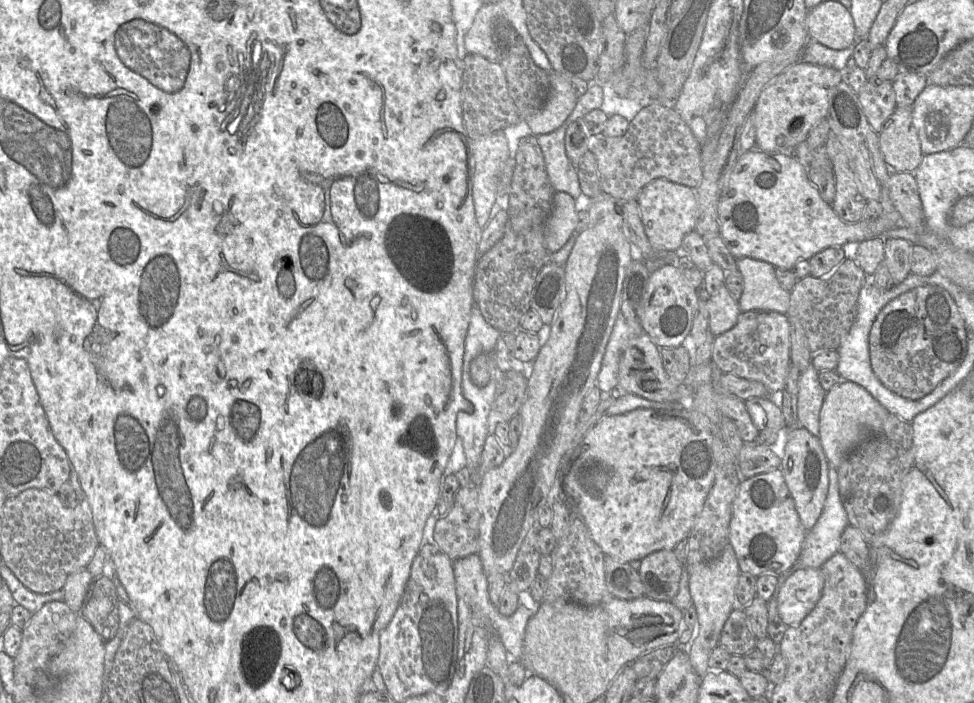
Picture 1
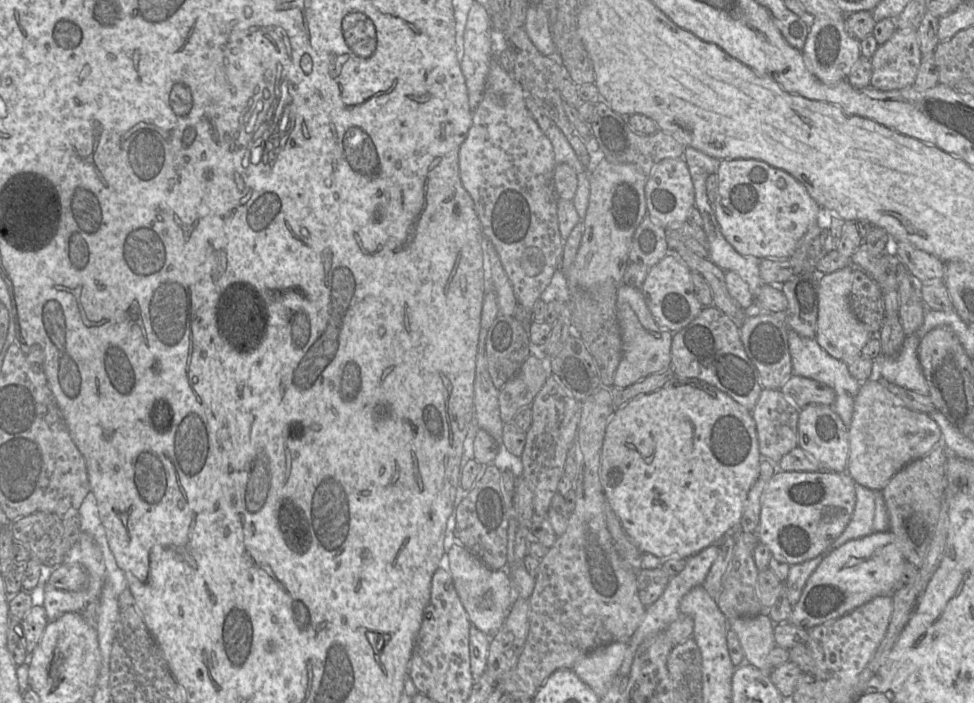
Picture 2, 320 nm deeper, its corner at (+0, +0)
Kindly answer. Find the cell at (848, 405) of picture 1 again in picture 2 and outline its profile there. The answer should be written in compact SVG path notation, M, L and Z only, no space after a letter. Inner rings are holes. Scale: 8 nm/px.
M870 379L861 382L848 436L847 474L855 483L880 492L903 467L940 445L942 433L930 415L905 407L879 381Z

